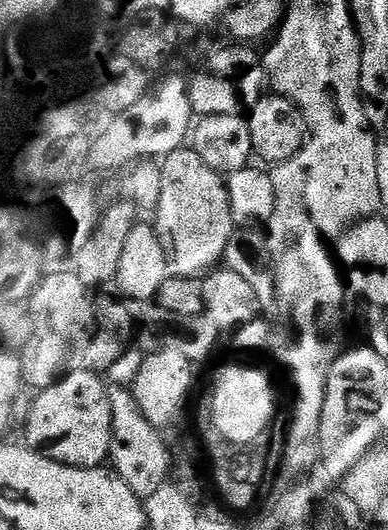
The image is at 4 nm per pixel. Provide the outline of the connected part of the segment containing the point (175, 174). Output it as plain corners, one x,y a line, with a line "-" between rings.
184,147
162,158
161,203
157,203
155,208
153,224
156,235
161,239
161,247
165,251
170,276
202,279
222,262
225,247
229,247
229,239
235,234
237,227
229,211
229,195
224,178
208,167
205,159
197,155
195,148

